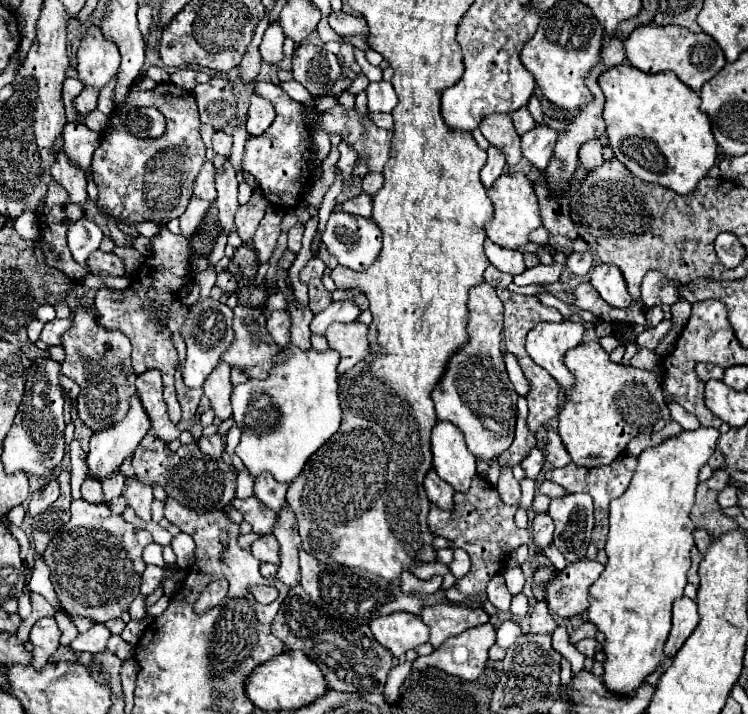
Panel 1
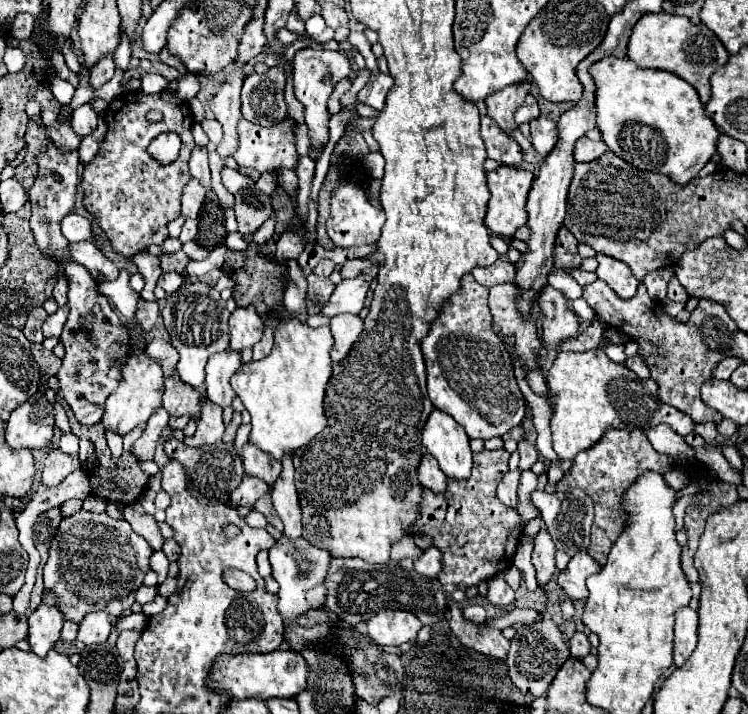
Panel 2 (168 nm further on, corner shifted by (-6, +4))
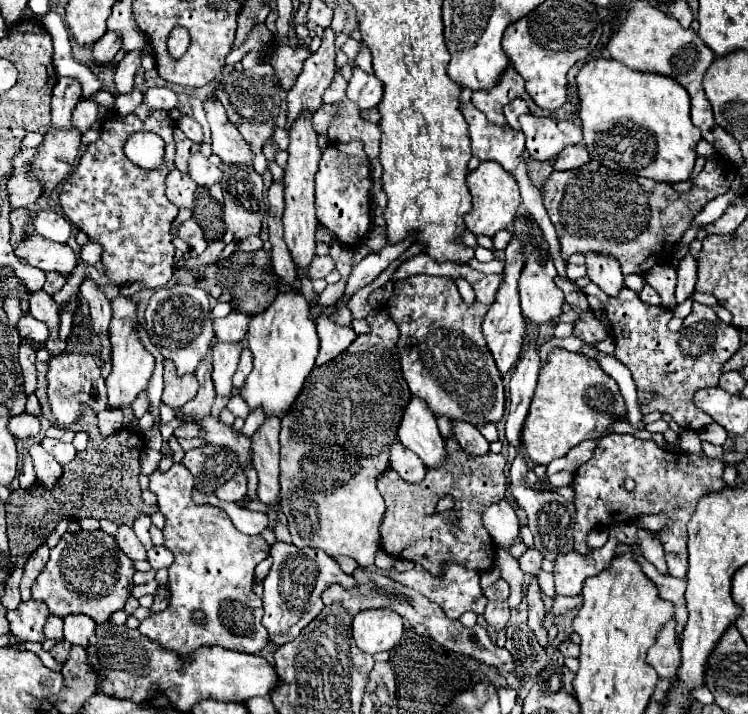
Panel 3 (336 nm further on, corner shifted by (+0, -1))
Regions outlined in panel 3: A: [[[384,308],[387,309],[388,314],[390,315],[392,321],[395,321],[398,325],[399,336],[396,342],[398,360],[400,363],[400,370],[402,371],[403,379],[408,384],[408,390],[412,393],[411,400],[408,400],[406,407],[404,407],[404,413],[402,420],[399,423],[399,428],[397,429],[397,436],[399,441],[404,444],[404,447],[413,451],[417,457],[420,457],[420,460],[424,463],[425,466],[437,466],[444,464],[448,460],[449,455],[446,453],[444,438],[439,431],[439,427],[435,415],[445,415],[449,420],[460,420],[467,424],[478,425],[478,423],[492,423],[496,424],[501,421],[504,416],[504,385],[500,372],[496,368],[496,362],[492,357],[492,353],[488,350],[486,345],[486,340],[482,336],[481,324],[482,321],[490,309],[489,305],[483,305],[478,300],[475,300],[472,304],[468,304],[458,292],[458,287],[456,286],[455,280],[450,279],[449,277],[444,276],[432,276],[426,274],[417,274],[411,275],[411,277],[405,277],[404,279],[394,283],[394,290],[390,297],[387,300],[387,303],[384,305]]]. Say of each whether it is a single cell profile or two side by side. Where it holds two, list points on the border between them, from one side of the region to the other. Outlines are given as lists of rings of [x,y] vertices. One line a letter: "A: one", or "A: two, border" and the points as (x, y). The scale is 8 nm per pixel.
A: two, border (412, 396), (418, 396), (422, 399), (435, 414)

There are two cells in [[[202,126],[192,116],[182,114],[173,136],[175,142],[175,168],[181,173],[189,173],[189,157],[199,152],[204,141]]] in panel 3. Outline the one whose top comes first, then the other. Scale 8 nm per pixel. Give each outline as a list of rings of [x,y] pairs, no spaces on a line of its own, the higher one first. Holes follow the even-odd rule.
[[[182,114],[176,125],[184,132],[184,135],[186,135],[190,141],[201,144],[204,141],[204,132],[202,131],[202,126],[192,116]]]
[[[177,125],[174,128],[173,136],[175,142],[175,168],[180,170],[181,173],[189,173],[189,157],[191,157],[193,153],[199,152],[201,143],[190,141]]]

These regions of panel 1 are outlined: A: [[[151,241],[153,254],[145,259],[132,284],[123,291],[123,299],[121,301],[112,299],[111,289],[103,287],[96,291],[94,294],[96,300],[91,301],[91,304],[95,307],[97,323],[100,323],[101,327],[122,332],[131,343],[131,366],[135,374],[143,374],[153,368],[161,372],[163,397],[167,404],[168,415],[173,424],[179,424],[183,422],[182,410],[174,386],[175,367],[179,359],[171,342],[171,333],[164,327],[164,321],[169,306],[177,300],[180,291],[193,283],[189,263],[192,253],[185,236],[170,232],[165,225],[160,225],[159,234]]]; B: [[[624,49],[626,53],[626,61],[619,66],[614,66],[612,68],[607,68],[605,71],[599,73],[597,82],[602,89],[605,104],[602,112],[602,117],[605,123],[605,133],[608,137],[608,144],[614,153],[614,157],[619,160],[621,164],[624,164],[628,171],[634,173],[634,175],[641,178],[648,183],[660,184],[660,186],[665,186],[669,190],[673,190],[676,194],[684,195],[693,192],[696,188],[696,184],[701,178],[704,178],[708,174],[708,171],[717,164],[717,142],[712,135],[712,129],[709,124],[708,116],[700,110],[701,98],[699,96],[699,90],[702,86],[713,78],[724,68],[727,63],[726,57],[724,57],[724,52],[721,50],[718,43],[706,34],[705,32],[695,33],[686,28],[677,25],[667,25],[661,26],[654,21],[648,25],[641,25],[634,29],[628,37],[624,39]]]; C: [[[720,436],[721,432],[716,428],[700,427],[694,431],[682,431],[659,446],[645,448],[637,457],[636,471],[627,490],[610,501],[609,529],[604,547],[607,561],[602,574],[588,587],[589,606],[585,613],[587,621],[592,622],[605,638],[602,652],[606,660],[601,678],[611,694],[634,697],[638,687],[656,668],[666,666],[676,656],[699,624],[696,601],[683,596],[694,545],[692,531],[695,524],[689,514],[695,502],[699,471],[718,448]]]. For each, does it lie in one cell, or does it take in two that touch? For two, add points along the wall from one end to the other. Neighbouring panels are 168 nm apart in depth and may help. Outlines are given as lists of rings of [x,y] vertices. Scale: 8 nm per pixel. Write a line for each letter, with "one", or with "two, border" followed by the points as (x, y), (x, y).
A: one
B: two, border (626, 60), (628, 63), (646, 72), (655, 73), (669, 70), (698, 93)
C: two, border (683, 596), (672, 604), (670, 610), (671, 625), (663, 647), (668, 660)

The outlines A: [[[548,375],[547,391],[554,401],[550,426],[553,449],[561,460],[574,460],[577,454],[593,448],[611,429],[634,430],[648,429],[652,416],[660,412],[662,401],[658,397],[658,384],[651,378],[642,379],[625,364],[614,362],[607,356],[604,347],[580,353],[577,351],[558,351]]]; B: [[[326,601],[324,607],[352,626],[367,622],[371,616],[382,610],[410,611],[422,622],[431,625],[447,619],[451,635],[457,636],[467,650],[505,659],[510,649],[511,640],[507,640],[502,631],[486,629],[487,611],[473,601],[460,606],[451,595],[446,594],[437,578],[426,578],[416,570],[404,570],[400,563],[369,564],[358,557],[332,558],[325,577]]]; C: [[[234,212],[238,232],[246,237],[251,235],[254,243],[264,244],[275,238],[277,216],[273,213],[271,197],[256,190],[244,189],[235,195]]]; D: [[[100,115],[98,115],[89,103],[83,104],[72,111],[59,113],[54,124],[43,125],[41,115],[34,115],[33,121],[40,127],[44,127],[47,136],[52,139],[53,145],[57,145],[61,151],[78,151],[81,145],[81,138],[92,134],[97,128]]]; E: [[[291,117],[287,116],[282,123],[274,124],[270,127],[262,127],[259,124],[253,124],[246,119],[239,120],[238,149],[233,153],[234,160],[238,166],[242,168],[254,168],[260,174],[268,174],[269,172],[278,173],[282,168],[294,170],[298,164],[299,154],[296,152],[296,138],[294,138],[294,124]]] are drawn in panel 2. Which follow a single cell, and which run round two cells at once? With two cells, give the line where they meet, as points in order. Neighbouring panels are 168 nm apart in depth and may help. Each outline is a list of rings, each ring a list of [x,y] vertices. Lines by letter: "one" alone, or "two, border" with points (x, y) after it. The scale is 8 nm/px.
A: one
B: two, border (461, 606), (462, 615), (466, 619), (483, 624)
C: two, border (272, 212), (253, 232), (253, 235)
D: two, border (71, 111), (69, 122), (73, 131), (80, 139)
E: one

